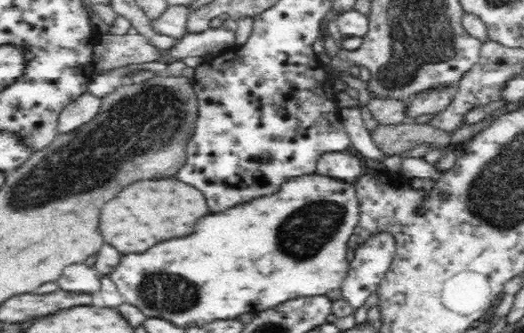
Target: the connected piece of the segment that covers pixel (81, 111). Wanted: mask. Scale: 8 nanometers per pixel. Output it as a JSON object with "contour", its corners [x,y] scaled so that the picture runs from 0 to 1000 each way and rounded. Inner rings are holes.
{"contour":[[[166,276],[134,303],[113,342],[113,399],[139,393],[177,357],[189,339],[191,303],[193,294]]]}

